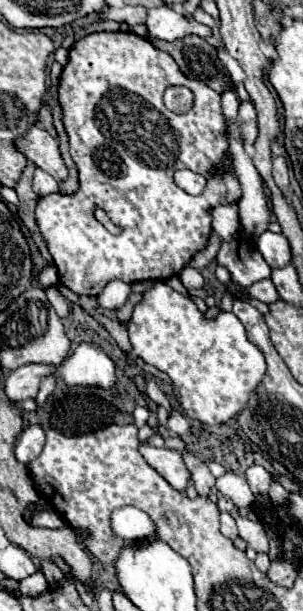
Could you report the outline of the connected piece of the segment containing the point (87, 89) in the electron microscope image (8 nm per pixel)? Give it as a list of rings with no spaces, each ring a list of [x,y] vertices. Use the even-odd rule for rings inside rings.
[[[94,32],[72,44],[68,64],[60,74],[58,102],[70,140],[70,156],[78,168],[80,188],[74,194],[48,194],[40,198],[36,206],[36,224],[58,268],[60,284],[78,296],[96,296],[110,280],[132,284],[138,280],[178,276],[192,256],[208,244],[212,232],[212,206],[236,204],[240,200],[240,184],[234,178],[234,172],[218,178],[210,174],[210,168],[216,162],[230,158],[220,94],[204,82],[186,78],[168,52],[154,48],[148,40],[132,32]],[[176,84],[194,92],[194,106],[186,114],[174,114],[162,102],[164,90]],[[182,168],[208,178],[200,196],[190,196],[174,184],[174,172]],[[96,208],[102,208],[120,228],[118,236],[110,234],[94,218]]]

